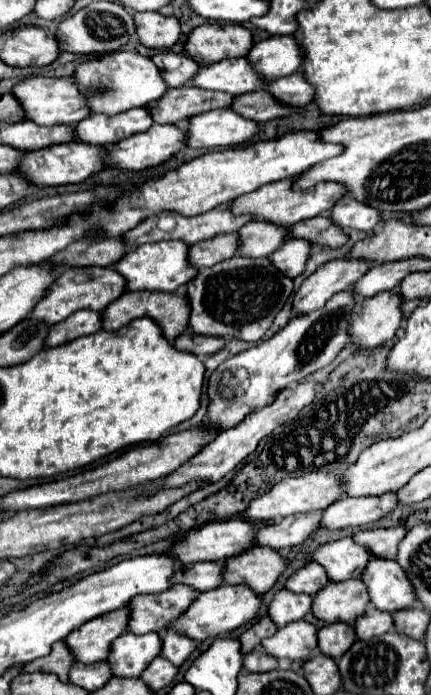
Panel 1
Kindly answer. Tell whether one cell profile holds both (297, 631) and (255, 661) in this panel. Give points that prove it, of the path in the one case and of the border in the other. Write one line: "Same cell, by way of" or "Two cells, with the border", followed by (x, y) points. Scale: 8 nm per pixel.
Two cells, with the border (260, 648), (263, 649), (267, 654), (270, 654), (271, 656), (278, 658), (280, 661)

